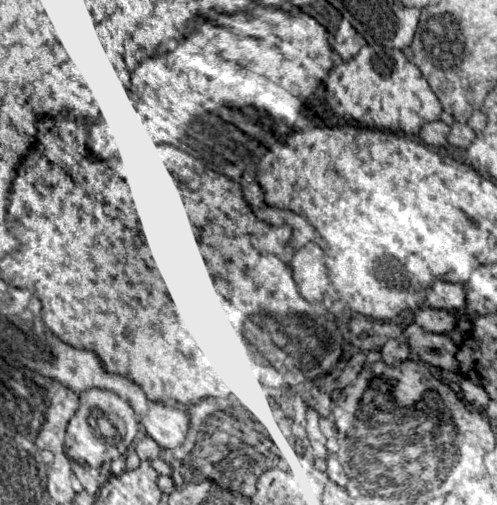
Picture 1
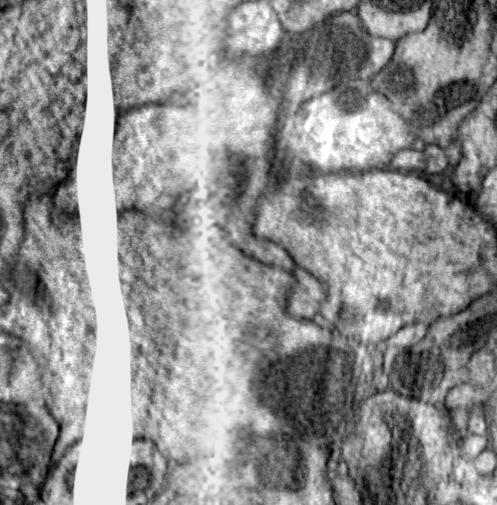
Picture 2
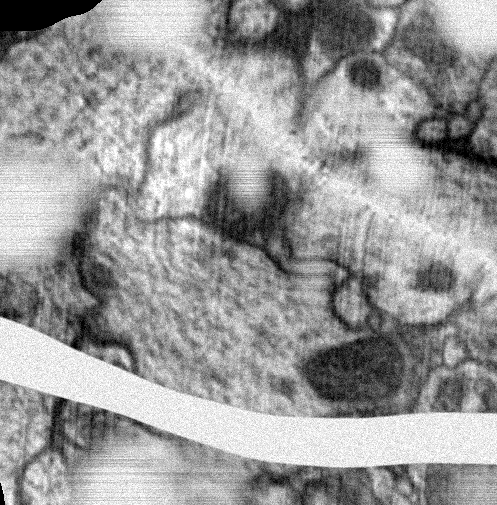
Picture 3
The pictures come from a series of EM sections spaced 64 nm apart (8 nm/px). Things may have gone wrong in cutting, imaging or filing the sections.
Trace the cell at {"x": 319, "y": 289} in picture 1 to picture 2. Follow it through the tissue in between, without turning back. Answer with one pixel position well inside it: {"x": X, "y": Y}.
{"x": 306, "y": 303}

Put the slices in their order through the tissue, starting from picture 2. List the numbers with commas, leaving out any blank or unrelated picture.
2, 3, 1

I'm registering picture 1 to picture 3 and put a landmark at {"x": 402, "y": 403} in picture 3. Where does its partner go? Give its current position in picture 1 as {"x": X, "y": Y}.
{"x": 326, "y": 390}

